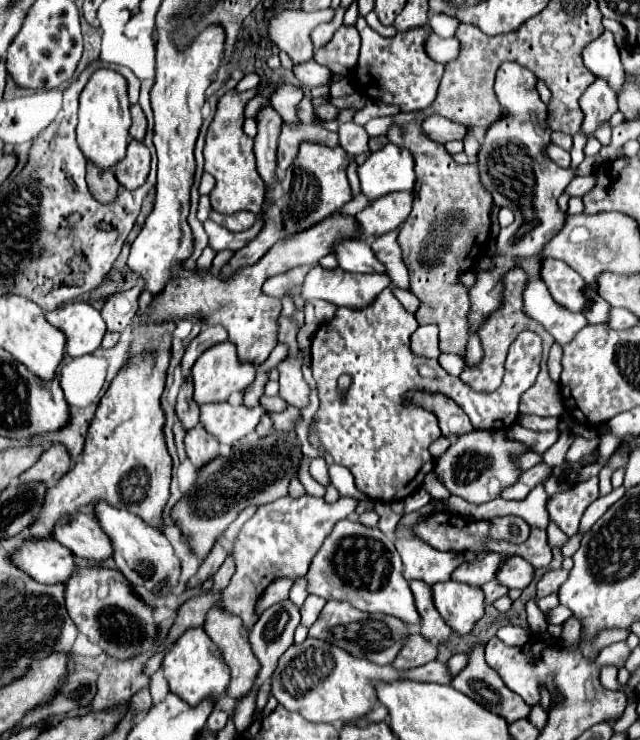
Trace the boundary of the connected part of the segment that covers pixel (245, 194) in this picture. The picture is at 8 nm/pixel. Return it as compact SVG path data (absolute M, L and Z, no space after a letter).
M227 91L217 105L217 113L213 123L209 125L205 139L205 171L215 177L215 189L211 191L211 205L215 211L231 215L237 211L253 211L259 213L265 201L265 183L257 173L255 155L253 155L253 139L247 137L241 129L245 117L243 107L257 91Z

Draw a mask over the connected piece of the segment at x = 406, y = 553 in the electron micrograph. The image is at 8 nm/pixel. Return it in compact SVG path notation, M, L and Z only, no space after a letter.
M399 533L399 537L395 537L395 547L401 555L403 577L407 581L421 579L429 585L447 581L451 571L465 561L462 554L431 549L431 545L419 541L419 537L411 537L411 533Z

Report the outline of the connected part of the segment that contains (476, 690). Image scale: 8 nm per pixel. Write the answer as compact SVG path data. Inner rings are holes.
M475 643L471 649L469 649L469 661L467 661L467 667L457 675L453 677L451 681L451 687L455 687L457 691L465 693L467 697L471 697L473 701L477 701L479 705L483 705L485 709L501 715L503 719L507 719L509 723L517 721L517 719L523 719L531 713L531 705L527 705L517 693L511 693L507 689L507 685L503 685L501 677L495 673L495 669L491 669L483 657L483 647L485 643Z

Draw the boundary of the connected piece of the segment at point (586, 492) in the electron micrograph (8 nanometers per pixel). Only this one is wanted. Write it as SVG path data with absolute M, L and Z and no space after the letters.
M594 476L587 481L571 483L567 491L551 495L547 509L551 511L551 519L557 523L557 527L573 537L577 533L583 511L599 496L599 478Z

